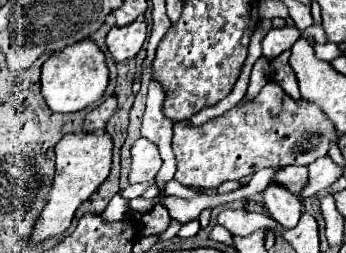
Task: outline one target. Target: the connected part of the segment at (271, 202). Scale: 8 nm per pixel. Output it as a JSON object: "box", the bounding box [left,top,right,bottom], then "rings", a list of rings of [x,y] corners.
{"box":[263,183,301,227],"rings":[[[279,183],[267,185],[263,191],[263,203],[269,209],[271,217],[281,223],[283,227],[295,227],[299,217],[301,217],[301,201],[297,199],[295,193],[291,193],[287,187]]]}

